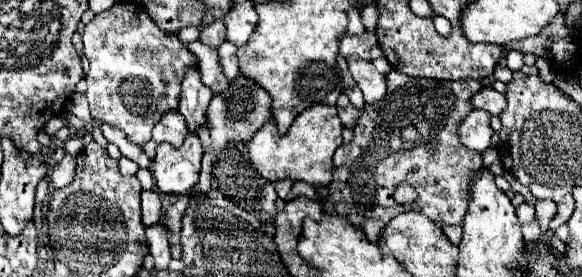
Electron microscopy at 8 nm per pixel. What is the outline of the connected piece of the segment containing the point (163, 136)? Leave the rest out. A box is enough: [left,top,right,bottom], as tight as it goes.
[153,111,187,147]

